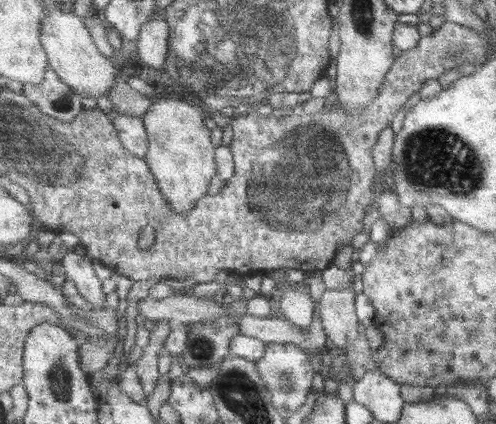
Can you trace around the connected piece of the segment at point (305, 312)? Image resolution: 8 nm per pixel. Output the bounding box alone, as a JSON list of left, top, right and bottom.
[273,286,312,328]

